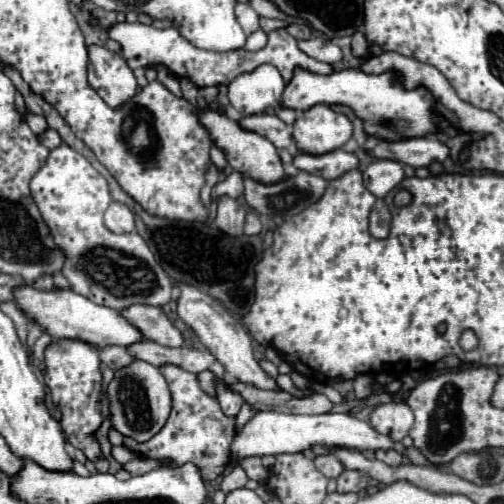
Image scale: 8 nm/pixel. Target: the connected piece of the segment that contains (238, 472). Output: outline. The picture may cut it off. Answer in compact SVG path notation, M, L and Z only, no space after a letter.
M235 465L233 471L223 477L223 481L221 481L221 491L223 491L223 493L229 493L229 491L233 491L233 489L245 487L245 483L247 483L247 473L243 471L243 467Z

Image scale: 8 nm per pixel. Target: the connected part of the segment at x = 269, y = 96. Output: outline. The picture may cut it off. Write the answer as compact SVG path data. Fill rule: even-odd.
M265 63L229 83L229 101L241 115L255 115L277 105L283 89L285 81L279 69Z

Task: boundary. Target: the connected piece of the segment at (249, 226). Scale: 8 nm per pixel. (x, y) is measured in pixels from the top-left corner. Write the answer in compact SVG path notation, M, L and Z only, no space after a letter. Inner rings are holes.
M249 211L245 217L245 235L259 235L259 233L261 233L261 221L257 213Z

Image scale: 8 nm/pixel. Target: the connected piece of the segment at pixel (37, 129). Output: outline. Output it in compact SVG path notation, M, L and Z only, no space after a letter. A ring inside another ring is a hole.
M31 113L31 115L25 117L25 121L27 121L27 125L33 129L33 133L37 133L37 135L41 135L41 133L47 129L47 121L45 121L45 117L41 117L41 115Z

